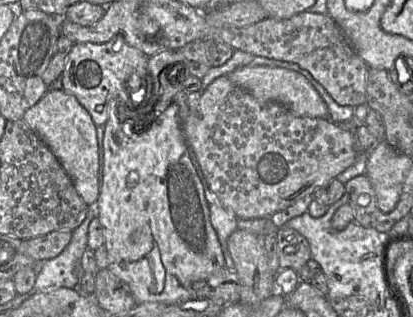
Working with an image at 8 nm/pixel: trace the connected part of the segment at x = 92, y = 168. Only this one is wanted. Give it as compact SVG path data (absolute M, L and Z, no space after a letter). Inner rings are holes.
M48 89L23 115L24 121L46 143L71 177L84 202L95 207L100 193L97 126L77 98L64 89Z

